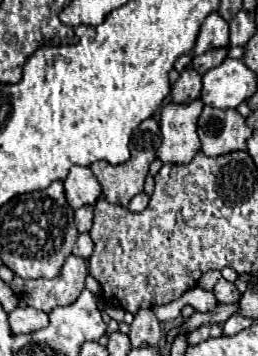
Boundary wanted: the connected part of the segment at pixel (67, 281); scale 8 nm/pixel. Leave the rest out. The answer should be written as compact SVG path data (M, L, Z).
M69 256L55 278L25 280L19 298L37 310L51 312L55 306L69 306L85 288L87 266L79 256Z

